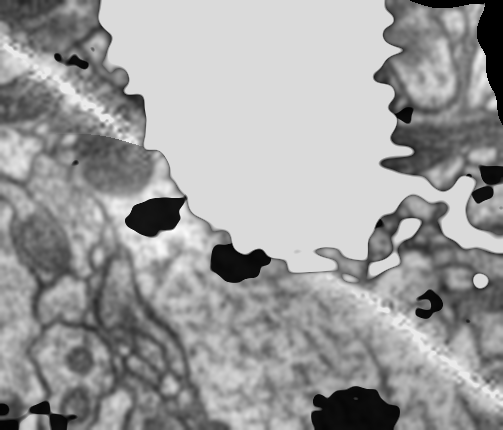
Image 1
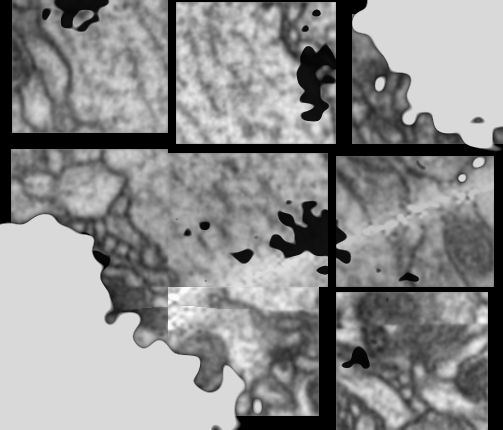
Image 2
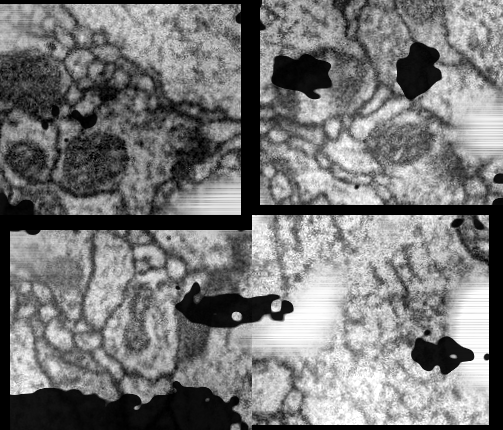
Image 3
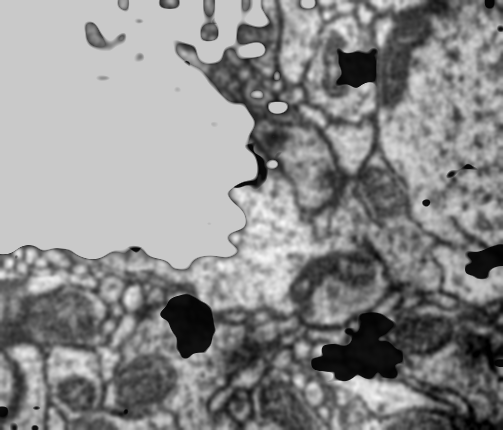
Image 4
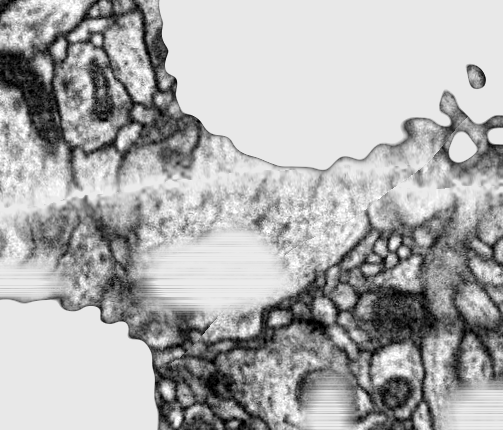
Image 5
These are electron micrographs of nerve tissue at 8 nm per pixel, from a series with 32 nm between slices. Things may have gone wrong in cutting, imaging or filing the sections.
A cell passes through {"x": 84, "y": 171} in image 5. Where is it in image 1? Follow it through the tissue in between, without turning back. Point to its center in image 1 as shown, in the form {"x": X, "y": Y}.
{"x": 66, "y": 298}

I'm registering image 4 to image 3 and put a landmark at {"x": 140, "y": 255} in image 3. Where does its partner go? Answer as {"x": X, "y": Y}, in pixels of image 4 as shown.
{"x": 327, "y": 3}

